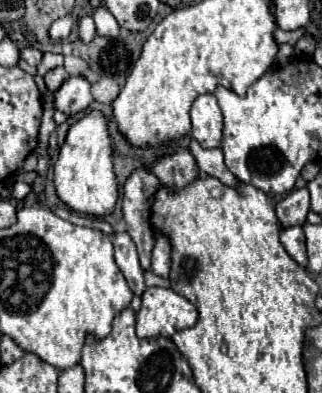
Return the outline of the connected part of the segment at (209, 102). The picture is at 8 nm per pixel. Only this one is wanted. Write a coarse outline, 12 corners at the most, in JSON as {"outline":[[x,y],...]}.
{"outline":[[214,94],[190,108],[190,136],[202,148],[222,142],[222,112]]}

